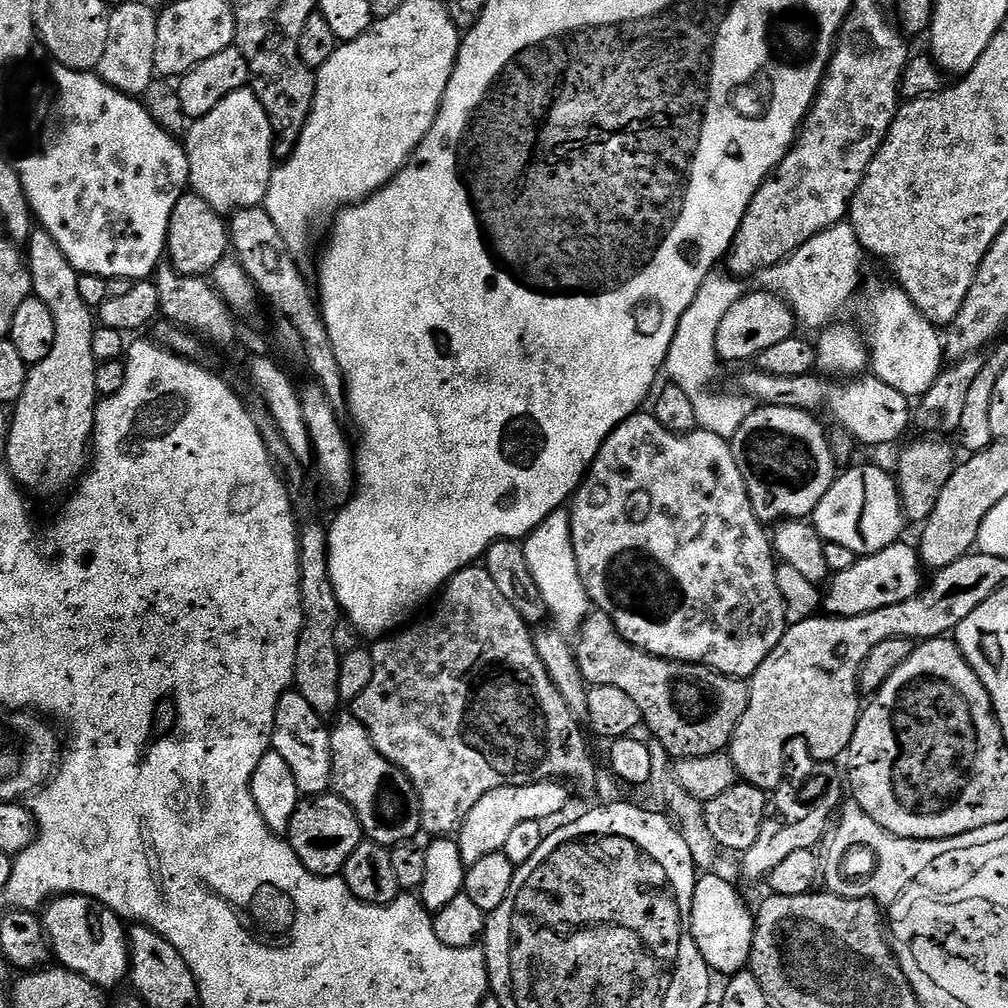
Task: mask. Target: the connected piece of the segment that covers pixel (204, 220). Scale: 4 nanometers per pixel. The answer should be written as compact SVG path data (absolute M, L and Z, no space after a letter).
M186 194L180 199L172 217L166 256L169 261L172 259L179 273L207 277L215 273L216 268L229 255L230 224L226 216L219 212L221 209L207 195L192 195Z

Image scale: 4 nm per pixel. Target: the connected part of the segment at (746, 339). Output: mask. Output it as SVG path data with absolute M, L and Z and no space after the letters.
M764 290L768 292L752 292L749 291L745 296L738 302L734 302L734 306L730 306L730 310L726 310L726 318L722 318L722 326L719 327L718 338L716 339L716 350L723 357L724 355L730 360L752 360L755 361L762 350L770 350L770 346L775 346L777 342L782 342L786 338L790 338L797 331L798 320L794 315L794 308L791 303L783 295L777 294L772 290Z

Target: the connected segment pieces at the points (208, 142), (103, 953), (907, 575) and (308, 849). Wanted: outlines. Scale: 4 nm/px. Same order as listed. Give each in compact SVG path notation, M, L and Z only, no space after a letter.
M251 87L240 88L222 98L222 102L218 102L210 114L199 117L194 129L196 149L193 147L190 152L195 171L209 188L207 191L221 205L232 204L233 209L263 205L268 198L268 187L274 171L274 121L269 105L263 99L260 101L252 91Z
M92 894L58 896L47 905L48 913L43 913L42 919L48 925L48 936L52 942L55 959L63 967L82 974L86 979L94 981L95 984L109 986L108 984L116 984L123 976L125 979L129 975L133 953L130 951L129 929L127 927L124 929L125 921L114 911L111 903L104 901L103 904L100 900L103 899Z
M897 542L890 545L888 548L884 548L881 552L870 552L864 555L861 555L859 558L861 560L856 560L853 562L849 568L844 568L841 570L840 573L837 574L836 577L833 575L831 577L832 585L829 588L826 588L826 591L823 593L822 596L822 608L825 613L829 616L857 616L858 614L866 614L867 612L873 612L874 610L882 610L886 606L894 606L898 602L906 602L906 598L914 598L916 595L919 594L922 585L925 583L924 580L924 572L920 569L920 560L922 564L922 556L919 551L915 547L913 549L910 545L904 544L905 542Z
M316 794L305 799L296 807L296 813L290 825L290 843L305 866L319 876L340 876L350 854L358 850L360 841L366 833L360 816L349 800L343 795Z

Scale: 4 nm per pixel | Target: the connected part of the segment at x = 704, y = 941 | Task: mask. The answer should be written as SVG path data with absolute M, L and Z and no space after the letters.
M704 875L697 879L692 911L692 932L713 973L735 974L749 967L752 943L756 937L756 918L753 909L748 909L747 902L740 897L739 890L730 881L723 880L720 876Z

